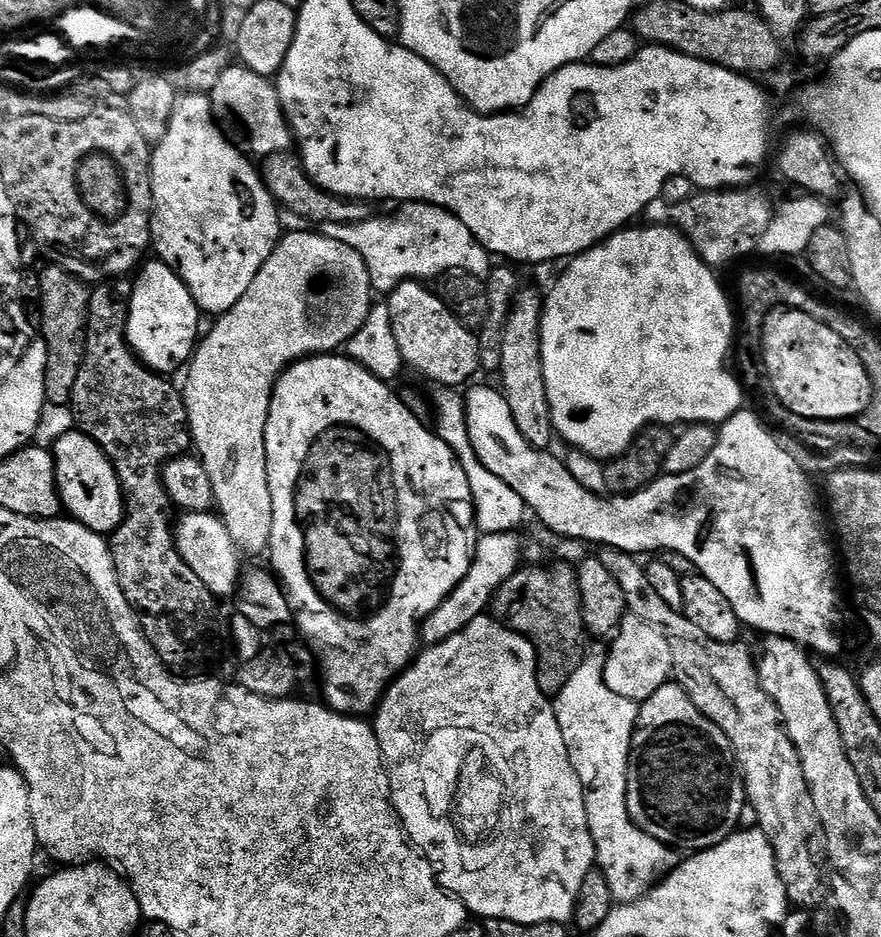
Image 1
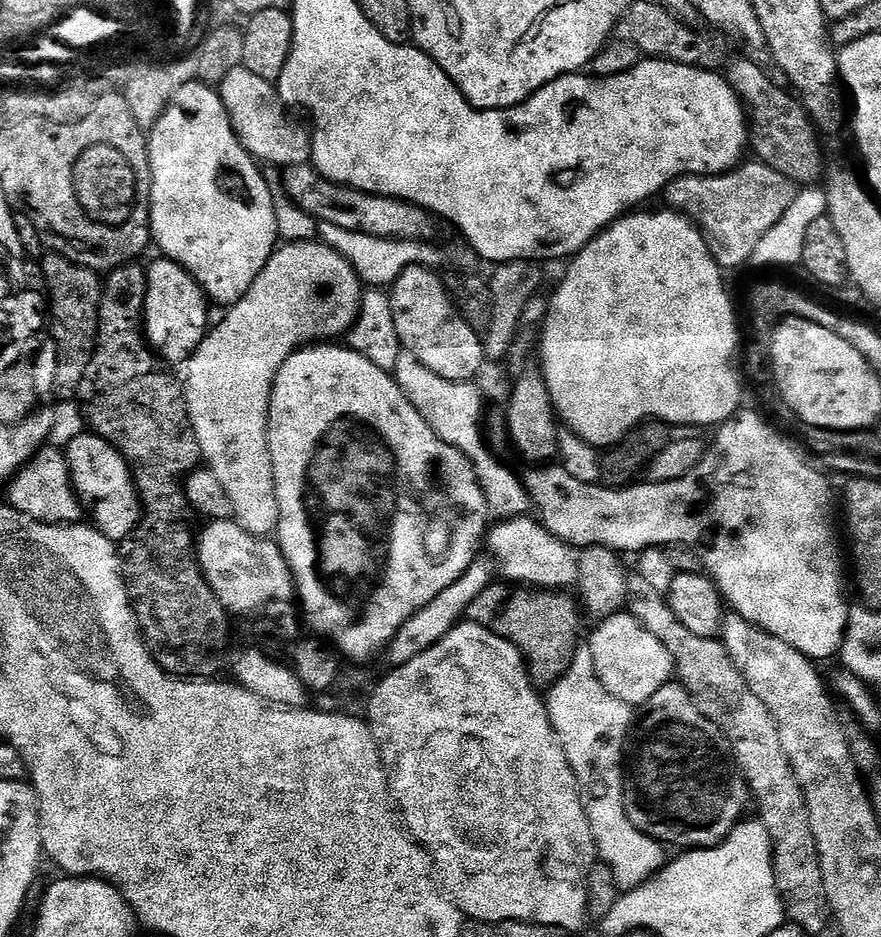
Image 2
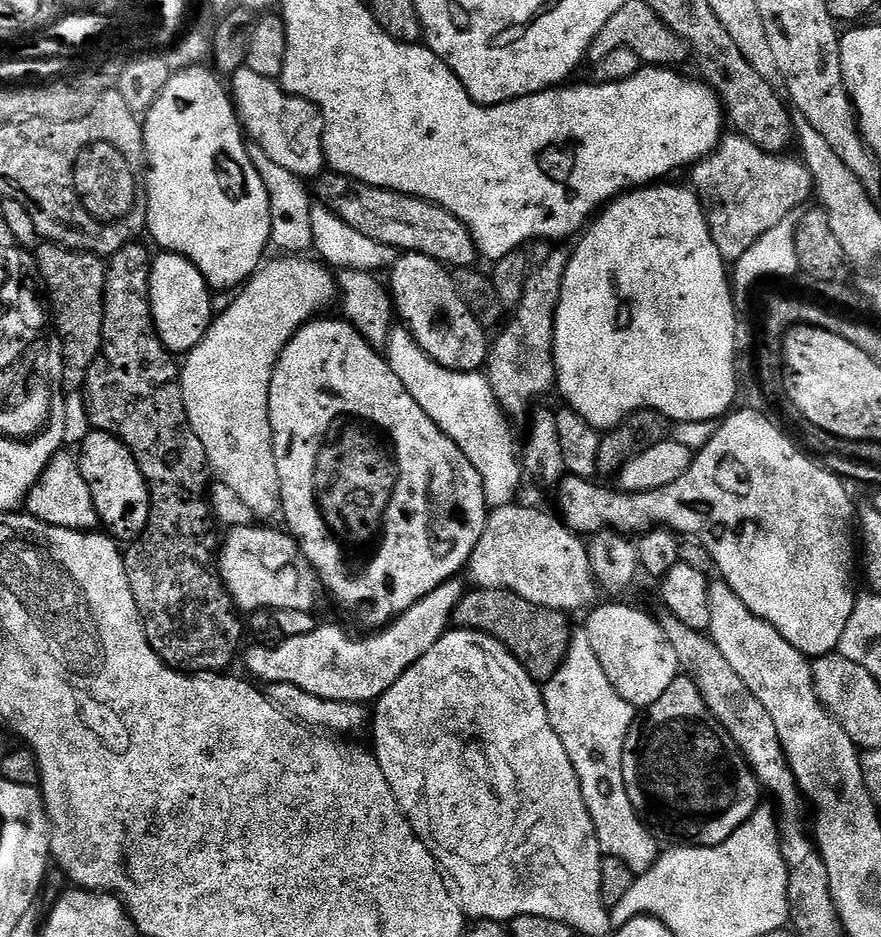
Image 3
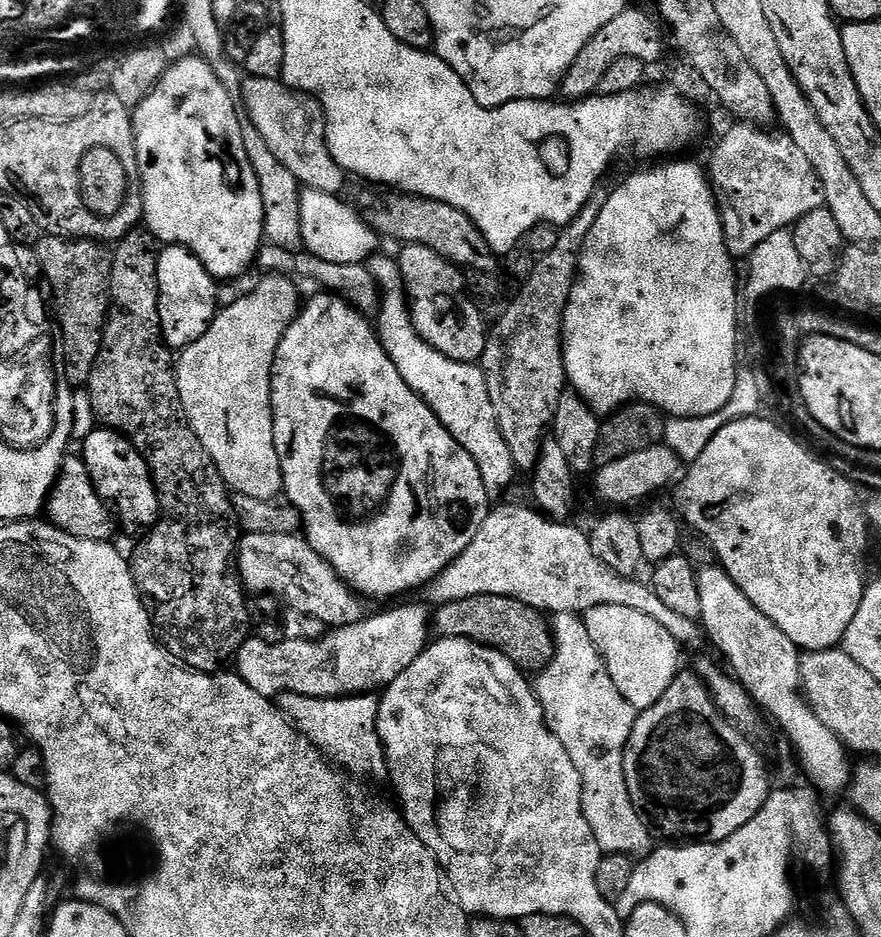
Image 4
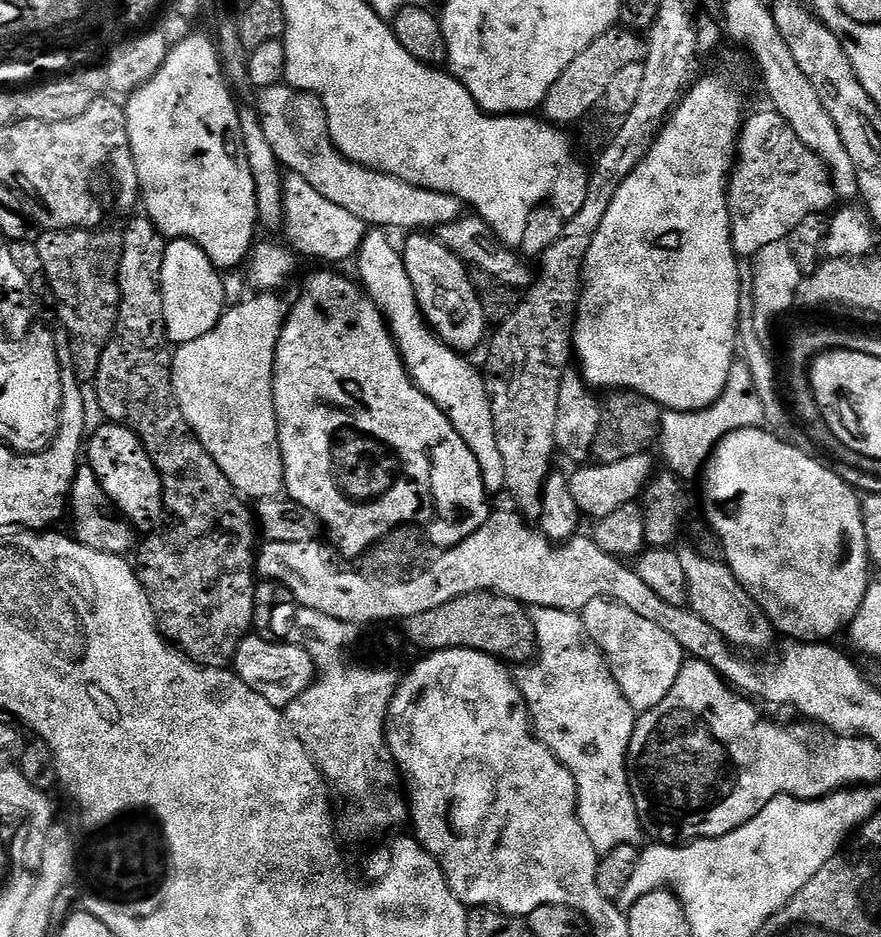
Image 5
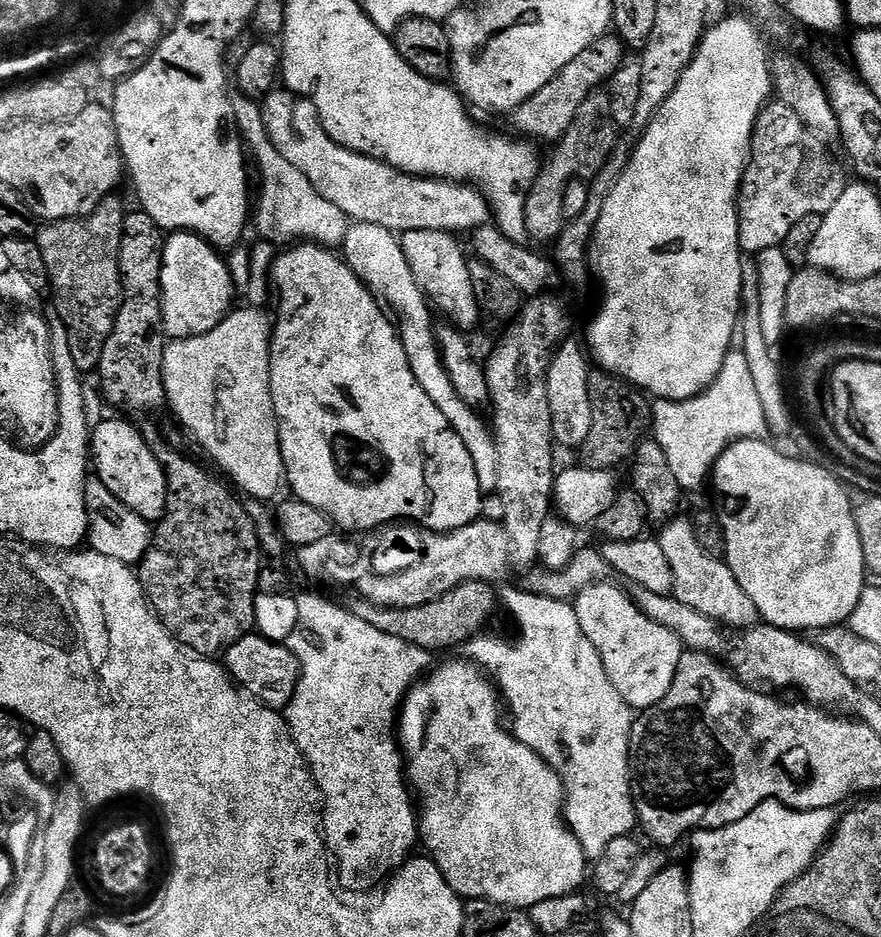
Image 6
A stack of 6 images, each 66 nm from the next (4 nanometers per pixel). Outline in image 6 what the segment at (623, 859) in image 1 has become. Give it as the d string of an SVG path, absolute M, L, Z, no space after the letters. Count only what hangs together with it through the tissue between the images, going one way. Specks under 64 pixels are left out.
M508 588L502 596L502 604L508 607L510 615L520 627L520 641L511 644L500 636L481 634L472 637L466 645L467 659L481 665L489 677L498 685L506 701L506 712L512 715L510 731L517 740L530 746L553 770L560 775L564 783L564 818L572 833L582 842L582 850L590 858L598 857L614 838L629 835L638 824L636 802L632 799L632 774L628 767L628 747L634 727L634 710L614 690L614 682L602 666L594 642L582 634L578 626L578 614L567 600L555 600L549 596L540 596L531 590L519 592Z

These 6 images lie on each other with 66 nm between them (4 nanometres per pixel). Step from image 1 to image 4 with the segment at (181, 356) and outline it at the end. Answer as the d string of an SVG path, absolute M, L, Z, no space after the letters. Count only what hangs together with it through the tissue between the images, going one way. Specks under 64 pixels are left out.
M168 246L161 251L158 258L158 314L160 315L160 325L162 334L169 348L173 350L183 350L189 348L206 330L210 330L212 320L218 311L216 304L217 281L190 254L190 250Z

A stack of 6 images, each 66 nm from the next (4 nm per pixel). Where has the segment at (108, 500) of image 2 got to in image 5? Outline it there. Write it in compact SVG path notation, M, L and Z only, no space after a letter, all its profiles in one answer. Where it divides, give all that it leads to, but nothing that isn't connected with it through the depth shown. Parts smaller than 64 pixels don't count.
M105 422L97 432L91 433L86 444L86 464L94 470L102 490L116 504L116 508L127 520L132 523L132 527L140 534L151 534L156 531L164 522L164 487L160 481L158 470L152 464L150 454L142 446L142 442L128 428L123 428L120 424Z

